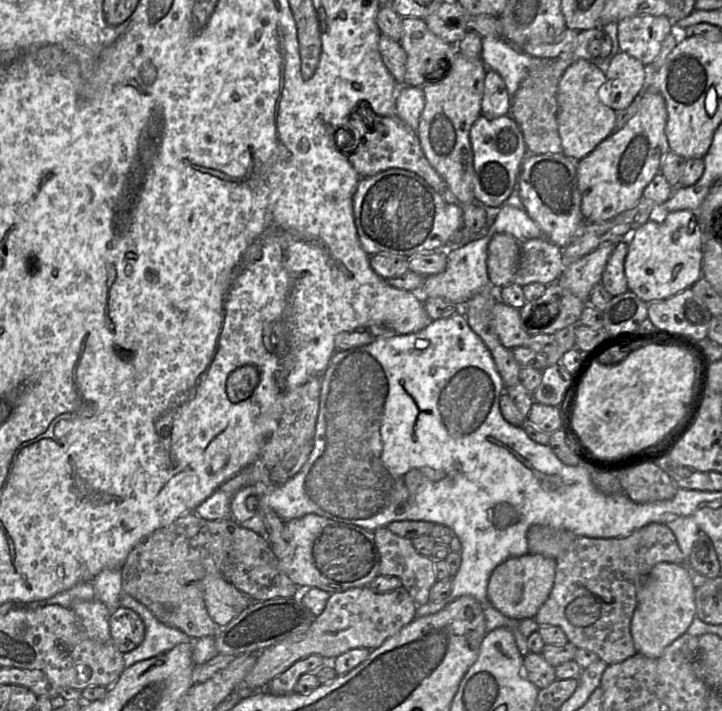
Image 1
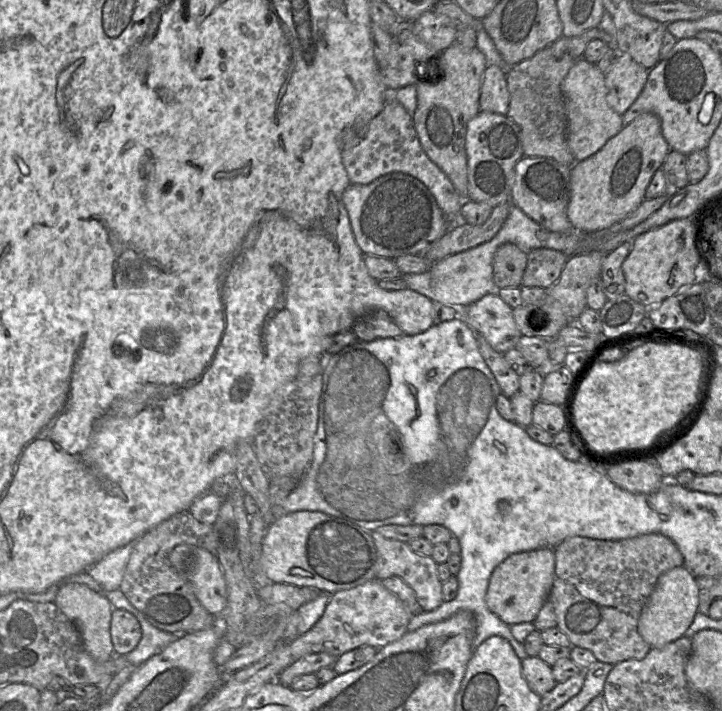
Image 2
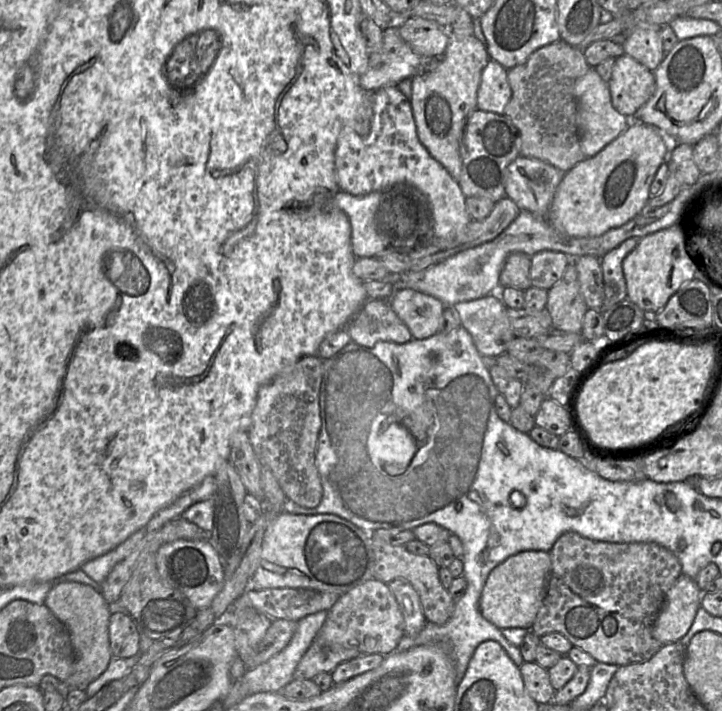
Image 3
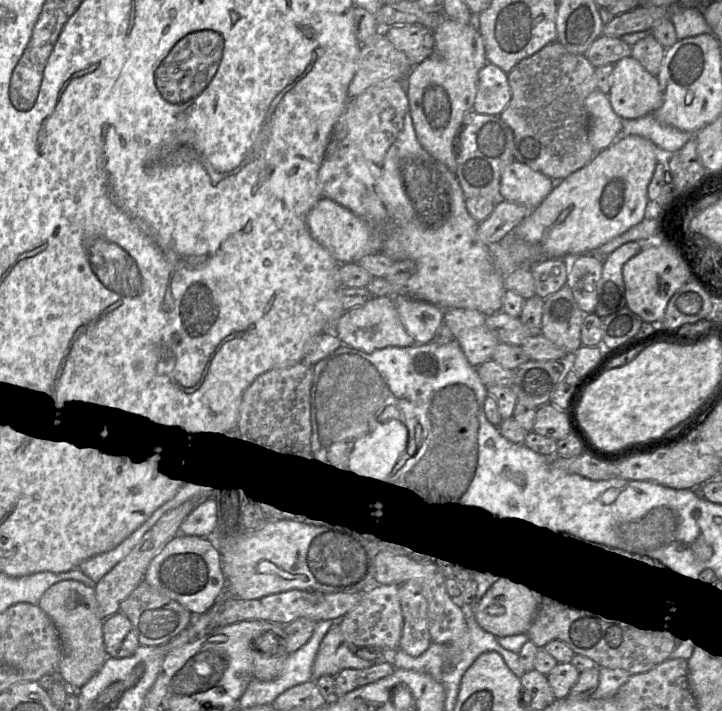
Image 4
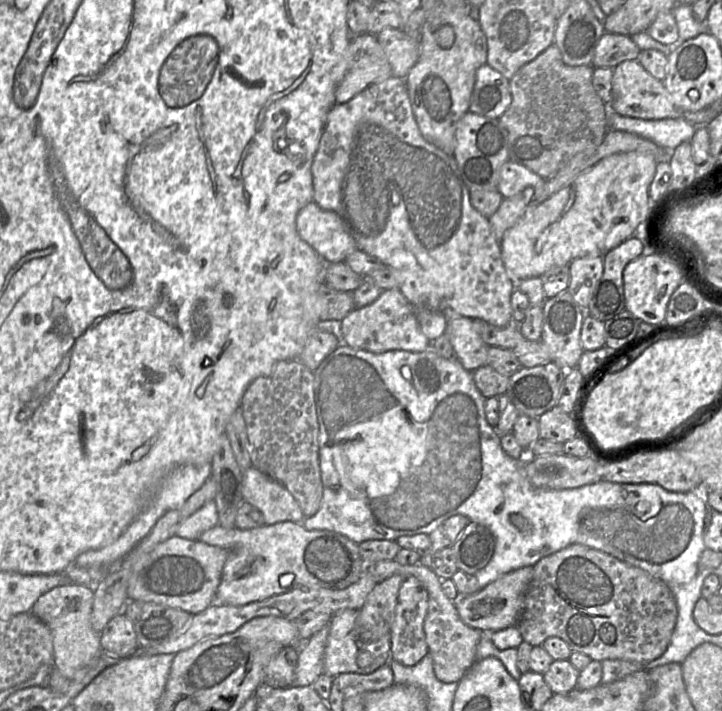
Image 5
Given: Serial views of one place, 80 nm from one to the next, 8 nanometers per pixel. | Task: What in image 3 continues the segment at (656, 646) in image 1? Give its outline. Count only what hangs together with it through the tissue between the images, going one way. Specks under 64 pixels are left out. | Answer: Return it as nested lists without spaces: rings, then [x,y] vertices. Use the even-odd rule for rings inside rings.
[[[681,574],[665,596],[652,636],[662,644],[680,641],[701,606],[702,593],[695,579]]]

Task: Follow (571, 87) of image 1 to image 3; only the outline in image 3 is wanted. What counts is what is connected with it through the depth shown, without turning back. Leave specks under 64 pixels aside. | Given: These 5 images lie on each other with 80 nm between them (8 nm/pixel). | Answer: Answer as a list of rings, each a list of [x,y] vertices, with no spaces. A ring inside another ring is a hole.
[[[590,70],[580,77],[574,86],[577,100],[577,125],[580,134],[581,150],[585,158],[596,155],[607,144],[619,136],[631,123],[631,118],[620,114],[611,103],[611,95],[608,84],[595,71]]]

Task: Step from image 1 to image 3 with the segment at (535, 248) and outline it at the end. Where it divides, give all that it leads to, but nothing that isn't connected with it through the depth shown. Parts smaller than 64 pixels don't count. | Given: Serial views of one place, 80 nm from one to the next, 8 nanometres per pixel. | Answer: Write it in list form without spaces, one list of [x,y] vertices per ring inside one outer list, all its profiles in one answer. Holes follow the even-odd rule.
[[[544,250],[530,257],[531,286],[549,290],[562,277],[570,258],[556,251]]]

